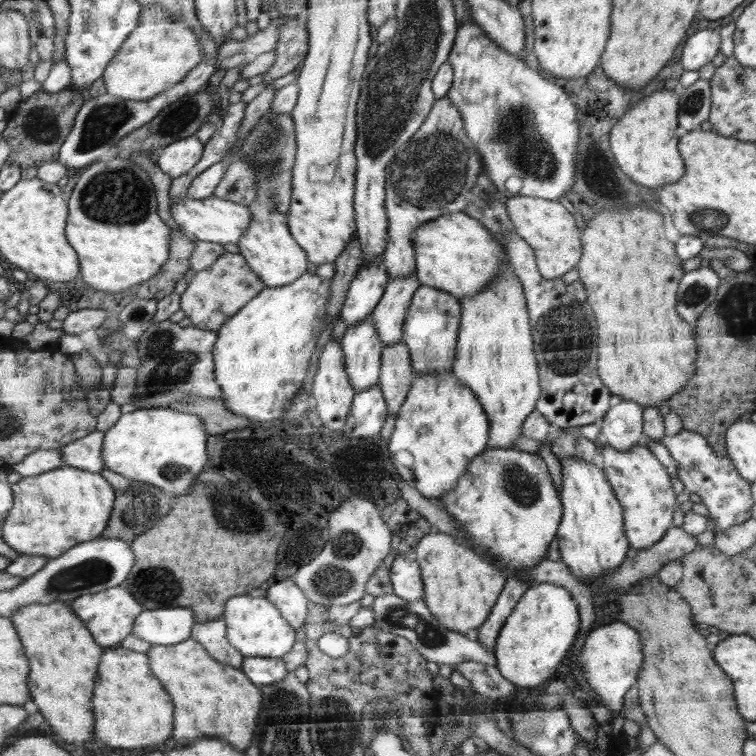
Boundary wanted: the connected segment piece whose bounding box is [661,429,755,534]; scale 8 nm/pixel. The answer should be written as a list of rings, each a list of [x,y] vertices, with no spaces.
[[[684,430],[674,436],[664,435],[661,440],[666,452],[672,456],[677,468],[678,476],[687,492],[694,492],[701,498],[709,515],[715,520],[714,534],[722,529],[732,528],[750,519],[750,510],[754,505],[751,494],[751,484],[739,474],[735,464],[727,455],[716,450],[708,443],[707,438],[696,431]]]

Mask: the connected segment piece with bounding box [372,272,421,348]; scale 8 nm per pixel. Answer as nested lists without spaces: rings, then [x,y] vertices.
[[[414,272],[408,277],[389,280],[384,288],[380,302],[372,311],[372,319],[375,320],[380,339],[383,340],[383,348],[403,340],[407,312],[420,285],[419,277]]]

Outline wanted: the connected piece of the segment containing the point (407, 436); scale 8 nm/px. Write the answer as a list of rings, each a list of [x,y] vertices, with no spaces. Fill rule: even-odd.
[[[454,374],[415,375],[407,400],[403,402],[394,423],[393,433],[387,442],[389,454],[394,456],[399,450],[408,450],[414,456],[413,466],[399,467],[399,474],[406,481],[414,483],[414,487],[424,497],[441,498],[446,493],[454,491],[459,486],[460,477],[467,472],[472,460],[475,460],[476,456],[487,448],[488,434],[490,434],[490,421],[482,403],[476,399],[471,387],[460,383]],[[422,428],[426,428],[428,432],[422,434],[420,432]]]

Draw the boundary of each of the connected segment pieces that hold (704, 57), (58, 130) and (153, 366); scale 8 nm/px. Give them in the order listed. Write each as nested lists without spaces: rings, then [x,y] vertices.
[[[695,30],[684,44],[680,64],[684,71],[700,70],[712,62],[722,46],[722,35],[718,30]]]
[[[67,88],[58,93],[46,93],[38,91],[31,98],[24,100],[18,106],[16,113],[10,117],[10,125],[3,133],[14,148],[15,154],[9,159],[9,163],[17,165],[20,169],[40,167],[46,162],[58,161],[63,143],[74,129],[74,118],[84,103],[81,92],[72,92]]]
[[[167,319],[154,322],[144,331],[136,342],[133,354],[140,358],[142,365],[138,368],[136,392],[132,395],[132,406],[136,410],[168,407],[172,402],[182,400],[183,397],[196,396],[200,398],[220,398],[223,389],[214,380],[214,342],[218,340],[217,332],[210,329],[202,330],[194,325],[181,327],[178,323]]]

